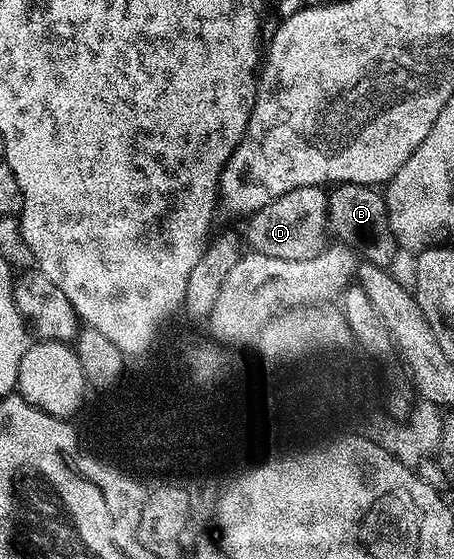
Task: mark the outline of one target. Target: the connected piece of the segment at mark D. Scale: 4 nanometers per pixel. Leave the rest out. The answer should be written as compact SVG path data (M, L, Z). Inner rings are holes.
M302 186L301 188L293 188L293 192L285 192L285 196L277 196L277 200L273 200L269 204L265 204L265 208L261 208L256 214L250 215L247 226L247 238L245 234L245 242L247 242L252 251L257 254L264 254L265 256L273 256L276 260L313 260L316 258L324 246L329 242L329 219L327 217L327 195L328 191L323 186Z

